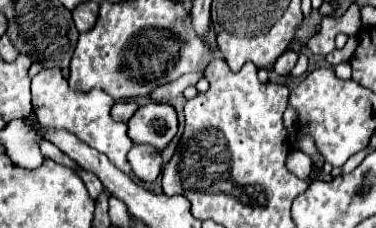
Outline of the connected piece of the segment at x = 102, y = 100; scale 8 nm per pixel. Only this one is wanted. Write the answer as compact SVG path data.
M53 67L53 69L43 69L41 73L33 77L31 95L33 95L33 113L37 115L39 125L53 127L53 129L65 129L73 133L77 139L81 139L89 147L105 153L117 169L121 169L123 173L131 173L127 151L133 147L133 141L127 135L127 125L117 123L111 117L109 111L115 101L105 91L101 89L91 89L89 93L73 91L67 85L67 79L63 79L61 69Z

